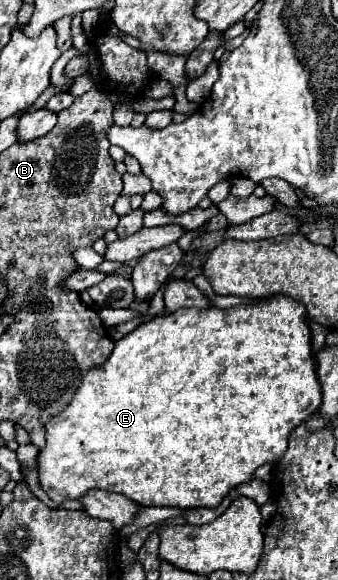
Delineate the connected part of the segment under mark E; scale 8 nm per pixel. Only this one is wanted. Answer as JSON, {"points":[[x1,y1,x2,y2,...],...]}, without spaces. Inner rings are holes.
{"points":[[277,296,251,306,237,306,229,310,181,308,169,316,157,316,149,322,143,322,131,334,115,342,115,350,111,352,111,358,107,358,105,364,89,368,69,406,45,424,45,448,41,448,37,456,39,484,47,492,47,496,59,504,63,500,83,498,89,490,99,488,107,492,119,492,131,498,133,502,137,502,139,506,173,506,183,510,201,508,201,506,213,508,221,504,227,492,231,492,243,482,249,482,259,466,281,458,281,454,285,454,287,450,289,432,297,424,307,420,319,408,319,404,321,404,321,386,315,376,311,330,307,326,305,308,301,308,299,302,293,302,293,298]]}

